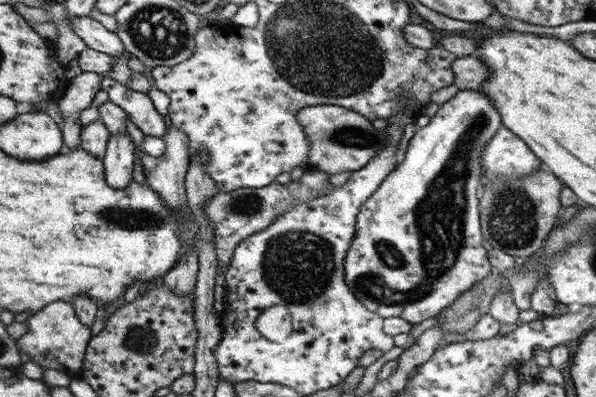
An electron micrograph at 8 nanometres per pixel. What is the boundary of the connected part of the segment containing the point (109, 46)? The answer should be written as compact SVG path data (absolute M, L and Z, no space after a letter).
M90 16L74 17L71 26L87 48L108 54L112 58L121 58L126 50L115 32L107 30L101 22Z

